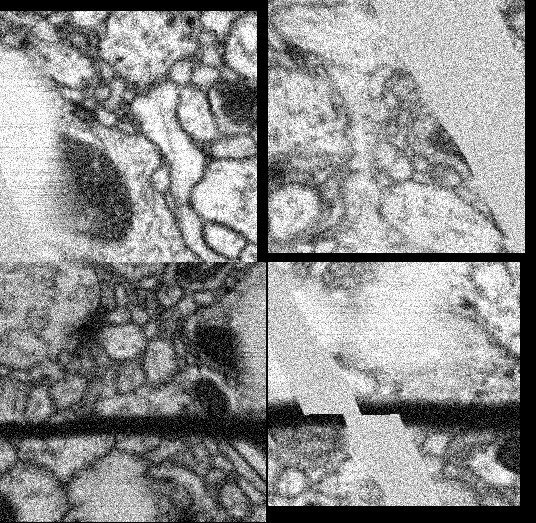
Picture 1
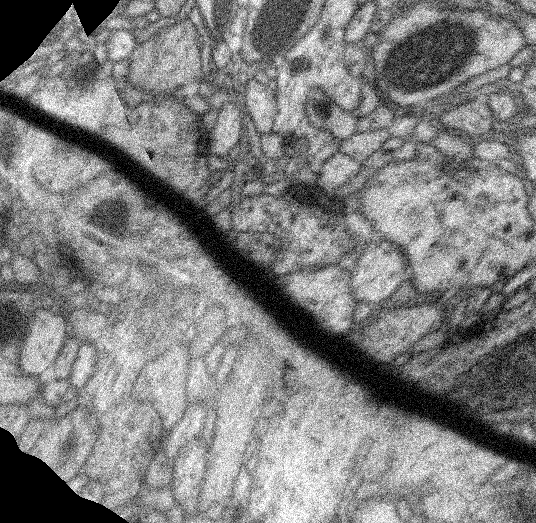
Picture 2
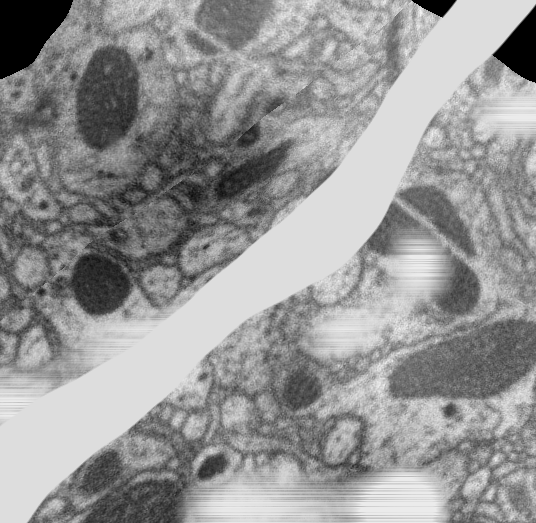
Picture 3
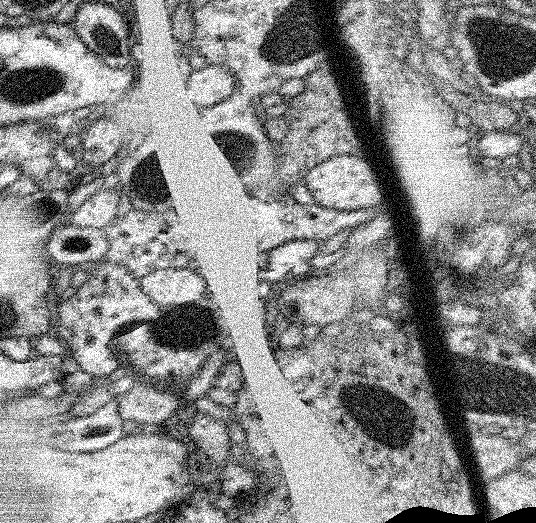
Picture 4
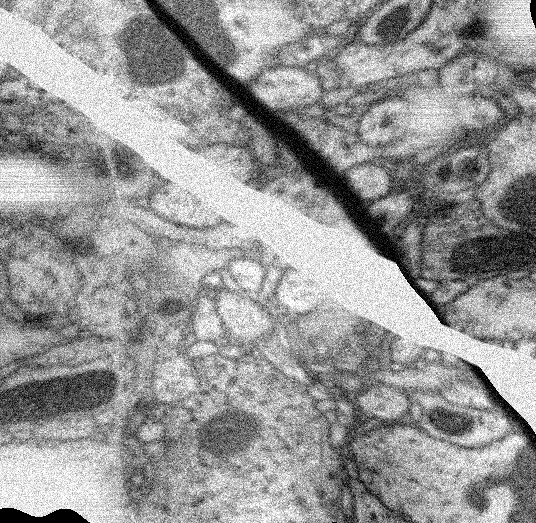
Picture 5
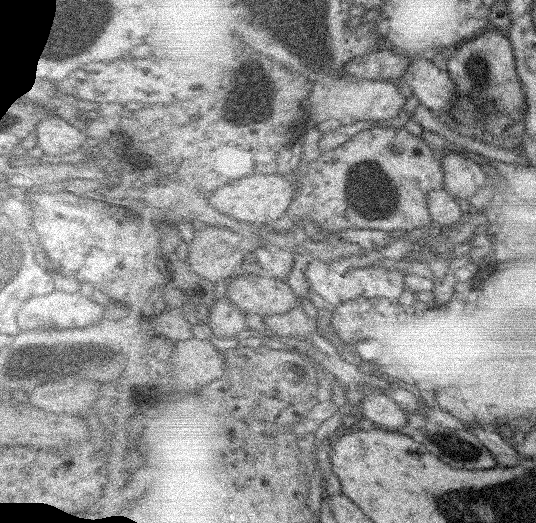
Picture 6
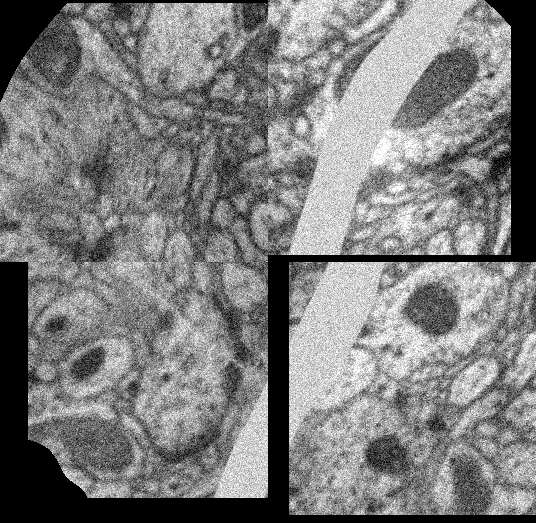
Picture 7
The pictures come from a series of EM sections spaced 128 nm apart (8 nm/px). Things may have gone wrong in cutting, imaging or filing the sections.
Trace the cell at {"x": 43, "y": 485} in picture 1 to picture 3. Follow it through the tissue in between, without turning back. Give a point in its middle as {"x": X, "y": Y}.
{"x": 208, "y": 246}

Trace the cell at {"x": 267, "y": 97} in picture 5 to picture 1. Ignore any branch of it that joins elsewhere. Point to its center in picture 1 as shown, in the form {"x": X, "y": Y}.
{"x": 126, "y": 342}

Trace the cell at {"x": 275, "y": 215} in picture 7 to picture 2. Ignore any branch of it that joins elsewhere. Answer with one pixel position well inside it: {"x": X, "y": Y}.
{"x": 375, "y": 276}

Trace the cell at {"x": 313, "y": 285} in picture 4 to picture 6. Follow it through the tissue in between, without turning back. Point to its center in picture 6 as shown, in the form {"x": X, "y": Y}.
{"x": 257, "y": 296}

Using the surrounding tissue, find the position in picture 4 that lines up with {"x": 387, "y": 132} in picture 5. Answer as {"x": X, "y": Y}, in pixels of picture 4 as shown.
{"x": 97, "y": 157}

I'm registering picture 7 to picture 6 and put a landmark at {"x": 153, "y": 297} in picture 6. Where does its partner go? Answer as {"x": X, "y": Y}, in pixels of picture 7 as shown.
{"x": 188, "y": 300}

